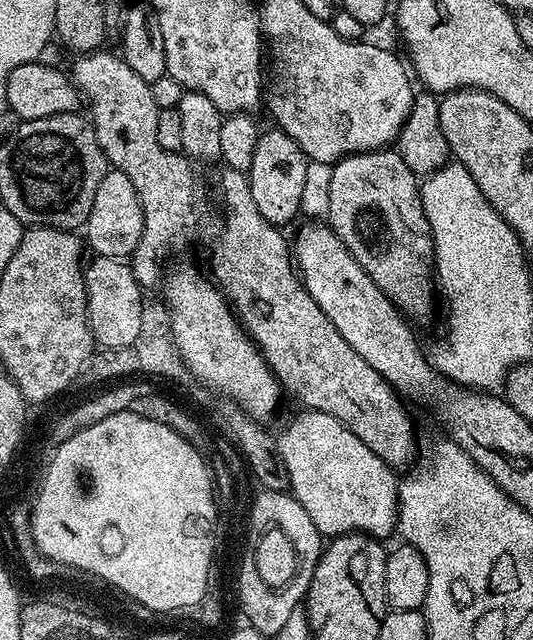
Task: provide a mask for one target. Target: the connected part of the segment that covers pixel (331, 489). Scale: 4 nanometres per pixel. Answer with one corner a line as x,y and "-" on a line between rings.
299,410
299,415
283,429
277,432
276,446
278,456
282,459
284,469
288,469
288,491
300,505
304,505
304,513
312,517
312,525
323,537
335,535
368,535
371,539
386,541
395,534
398,526
398,485
400,482
395,468
386,463
352,429
348,429
339,419
328,413

